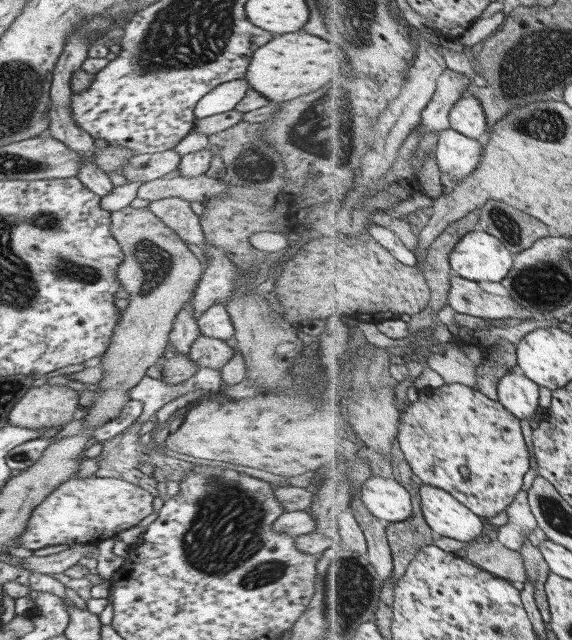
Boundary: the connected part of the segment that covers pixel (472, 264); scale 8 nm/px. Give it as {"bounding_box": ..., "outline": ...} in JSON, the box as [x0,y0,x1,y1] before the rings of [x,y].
{"bounding_box":[450,229,513,282],"outline":[[[483,229],[463,236],[450,253],[452,269],[471,281],[502,282],[513,269],[512,251]]]}

